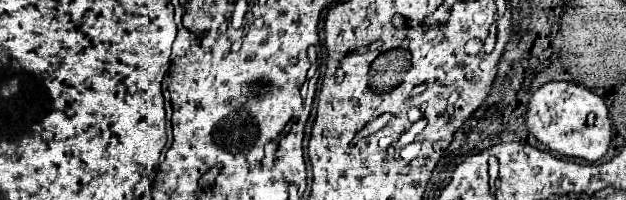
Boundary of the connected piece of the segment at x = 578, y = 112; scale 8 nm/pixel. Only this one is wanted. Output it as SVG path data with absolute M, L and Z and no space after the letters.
M546 82L528 100L526 110L528 132L548 146L552 152L572 158L582 158L586 162L598 162L610 144L610 118L604 100L592 90L578 86L574 82Z

